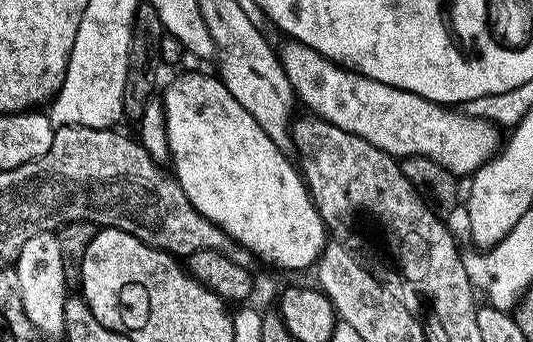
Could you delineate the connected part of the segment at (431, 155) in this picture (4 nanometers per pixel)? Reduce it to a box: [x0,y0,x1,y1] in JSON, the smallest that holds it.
[286,42,504,178]

